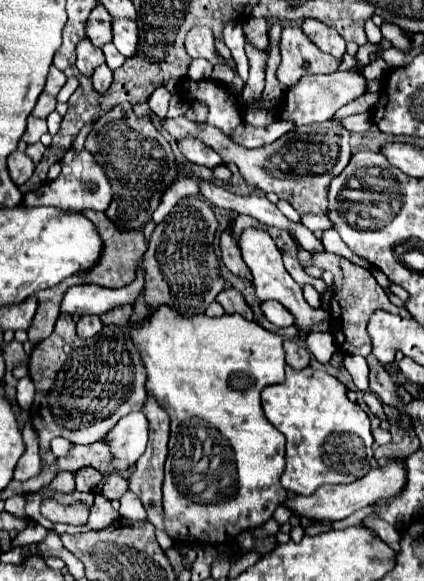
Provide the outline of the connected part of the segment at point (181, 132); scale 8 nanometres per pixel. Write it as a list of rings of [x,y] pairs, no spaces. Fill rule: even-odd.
[[[186,117],[170,121],[164,119],[162,125],[174,139],[182,137],[200,139],[204,145],[212,147],[224,159],[224,163],[234,161],[246,183],[262,191],[274,191],[280,199],[286,199],[300,215],[328,213],[328,185],[336,175],[344,171],[344,167],[350,161],[350,145],[348,145],[350,133],[334,121],[302,125],[282,135],[278,141],[258,149],[244,149],[232,143],[220,129],[214,129],[212,125],[198,125]]]

